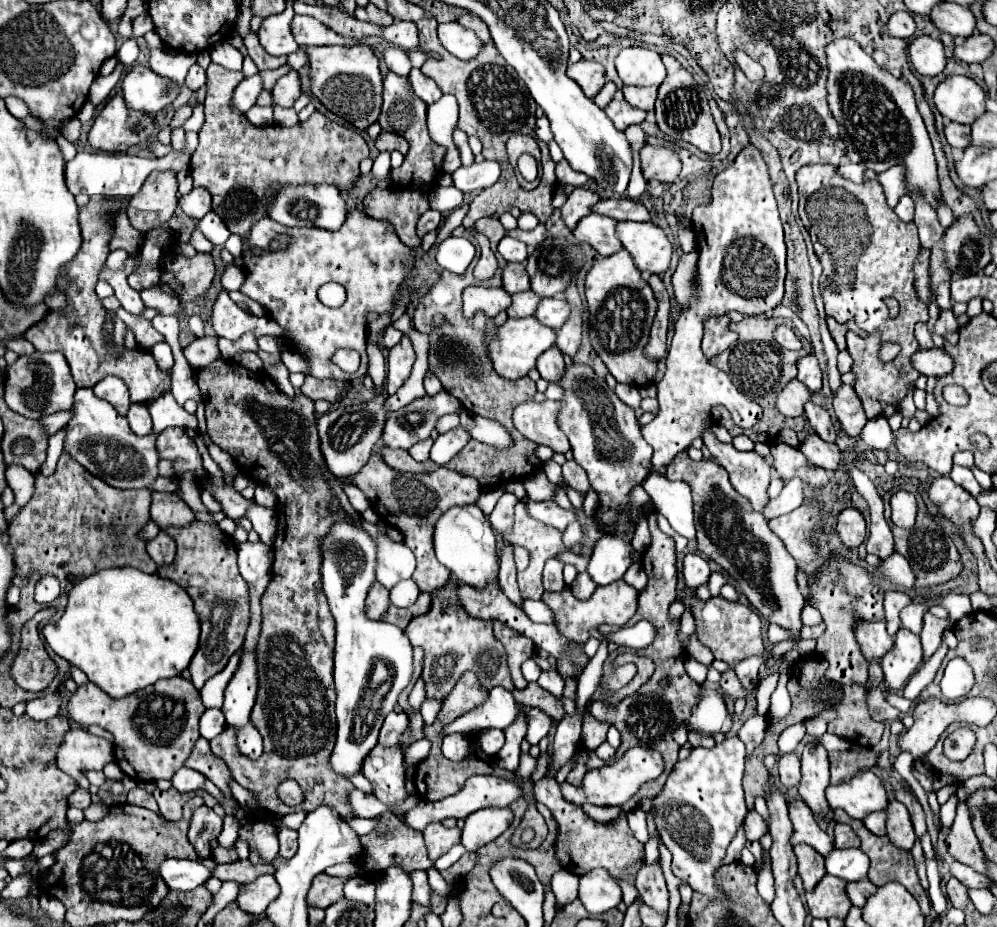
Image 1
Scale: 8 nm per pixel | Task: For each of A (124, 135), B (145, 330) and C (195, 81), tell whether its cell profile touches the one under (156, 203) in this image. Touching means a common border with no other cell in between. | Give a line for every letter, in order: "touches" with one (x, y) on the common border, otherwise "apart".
A: apart
B: apart
C: apart

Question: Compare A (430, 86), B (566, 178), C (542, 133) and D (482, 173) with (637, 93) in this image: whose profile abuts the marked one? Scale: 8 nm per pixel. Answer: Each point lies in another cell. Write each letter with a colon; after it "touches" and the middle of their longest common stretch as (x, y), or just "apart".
A: apart
B: apart
C: apart
D: apart

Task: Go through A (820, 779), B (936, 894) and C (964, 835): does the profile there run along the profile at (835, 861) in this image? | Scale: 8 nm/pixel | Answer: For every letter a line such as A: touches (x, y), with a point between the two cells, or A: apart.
A: apart
B: apart
C: apart

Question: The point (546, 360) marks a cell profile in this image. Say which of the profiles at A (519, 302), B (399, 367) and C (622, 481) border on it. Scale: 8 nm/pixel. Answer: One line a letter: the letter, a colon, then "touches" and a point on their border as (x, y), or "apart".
A: apart
B: apart
C: touches (562, 375)

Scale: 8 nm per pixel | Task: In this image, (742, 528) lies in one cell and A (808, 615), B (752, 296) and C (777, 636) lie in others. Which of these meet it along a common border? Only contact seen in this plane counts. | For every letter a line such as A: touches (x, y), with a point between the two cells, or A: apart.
A: touches (800, 614)
B: touches (675, 457)
C: touches (784, 628)

